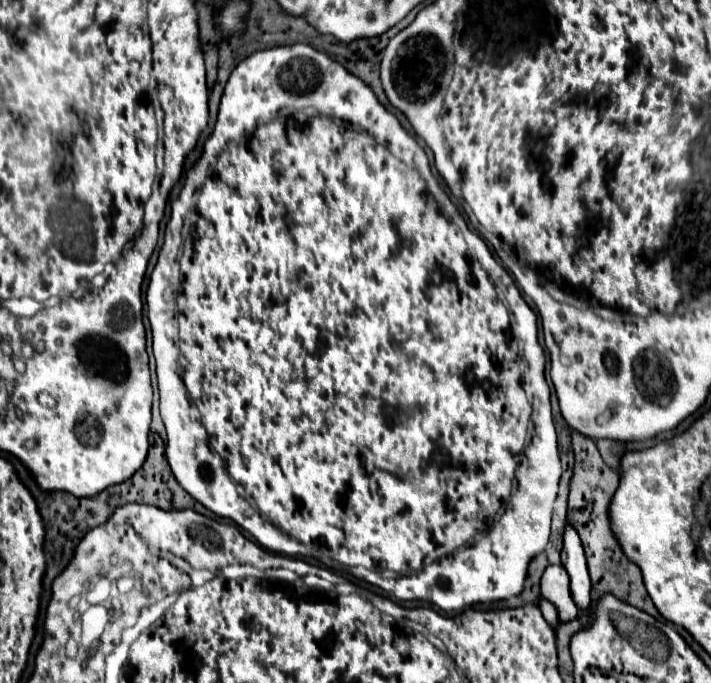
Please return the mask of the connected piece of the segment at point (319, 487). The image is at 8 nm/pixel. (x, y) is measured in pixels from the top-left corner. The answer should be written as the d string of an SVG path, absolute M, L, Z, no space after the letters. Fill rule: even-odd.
M288 45L288 47L276 47L276 49L256 51L256 53L252 53L250 57L246 57L242 63L236 65L236 69L232 71L232 75L230 75L230 79L228 79L228 83L226 83L224 88L224 95L222 95L222 101L220 101L220 111L218 111L218 121L216 121L214 133L212 133L212 137L204 143L204 153L202 153L200 161L192 167L192 171L188 171L186 185L184 185L182 193L171 201L171 217L168 225L166 225L166 239L164 239L164 245L162 245L162 249L160 249L158 263L156 263L156 267L154 267L152 275L150 275L150 285L148 285L148 291L146 291L146 303L148 303L148 319L150 319L150 327L152 327L152 351L154 351L154 359L156 361L158 389L160 389L160 413L162 413L162 421L164 425L166 425L166 433L168 433L168 445L166 445L168 463L170 463L170 467L172 467L174 477L176 477L178 483L182 485L182 489L188 491L188 493L190 493L196 501L200 501L206 509L210 509L212 513L216 513L216 515L220 515L220 517L232 519L236 525L240 525L240 527L246 529L250 535L254 535L256 541L269 551L286 553L286 555L314 557L314 559L322 561L326 567L334 567L334 569L336 569L336 567L344 567L344 569L346 569L348 573L352 573L354 577L360 577L360 579L364 579L364 581L380 587L382 591L394 595L394 597L400 599L400 601L420 599L420 601L434 603L434 605L440 607L442 611L450 613L450 611L462 611L462 609L466 609L466 607L470 607L470 605L476 605L476 603L500 601L500 599L508 599L508 597L512 597L512 595L520 595L520 593L522 593L524 581L526 581L526 575L528 575L528 565L530 565L530 561L532 561L538 553L542 553L544 547L546 547L546 543L548 543L552 503L554 503L554 499L556 499L558 479L560 479L560 475L562 475L560 455L558 455L558 443L556 443L556 429L554 429L552 411L550 411L550 387L548 387L546 375L544 375L546 357L544 357L544 351L542 351L542 347L540 347L540 343L538 343L538 323L536 323L536 315L532 313L532 309L530 309L530 307L526 305L526 301L522 299L522 295L520 295L520 291L516 289L516 285L514 285L512 277L508 275L508 271L492 257L492 253L490 253L490 249L486 247L486 243L484 243L476 233L472 233L472 231L466 227L466 221L462 219L460 211L454 207L450 197L448 197L436 176L432 173L424 149L416 143L414 137L410 137L410 135L406 133L406 129L400 125L400 121L376 99L376 95L372 93L372 89L370 89L364 81L360 81L360 79L354 77L350 71L346 71L340 63L336 63L336 61L330 59L326 53L320 53L320 51L316 51L314 47L310 47L310 45ZM306 107L314 107L312 113L318 111L318 113L316 113L316 117L320 119L320 125L318 125L318 127L312 127L312 125L308 123L308 121L312 121L312 117L304 117L304 121L296 121L296 117L300 117L300 113L304 113ZM242 137L244 137L244 141L236 141L236 145L228 145L232 139L242 139ZM190 217L192 217L192 219L190 219L190 225L192 225L192 227L190 227L190 233L188 233L186 243L184 243L184 253L182 253L182 257L180 257L179 267L178 249L180 249L180 241L183 240L184 224ZM222 219L226 219L226 227L218 227L218 223L220 223ZM220 229L226 231L226 235L216 235L216 231L220 231ZM228 471L230 471L230 475L232 475L238 483L242 483L242 485L248 483L248 485L244 485L244 491L256 501L256 509L238 493L238 487L242 487L242 485L236 485L236 481L232 481L232 477L228 477Z

